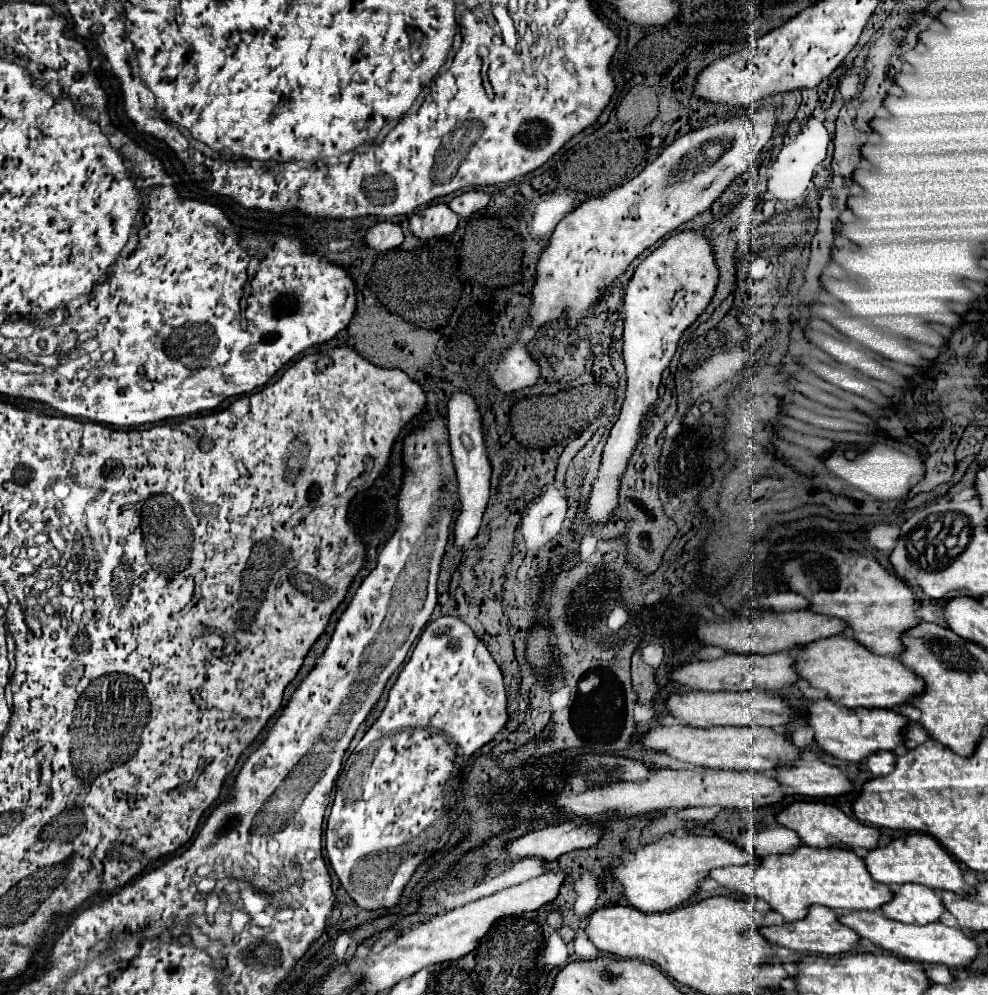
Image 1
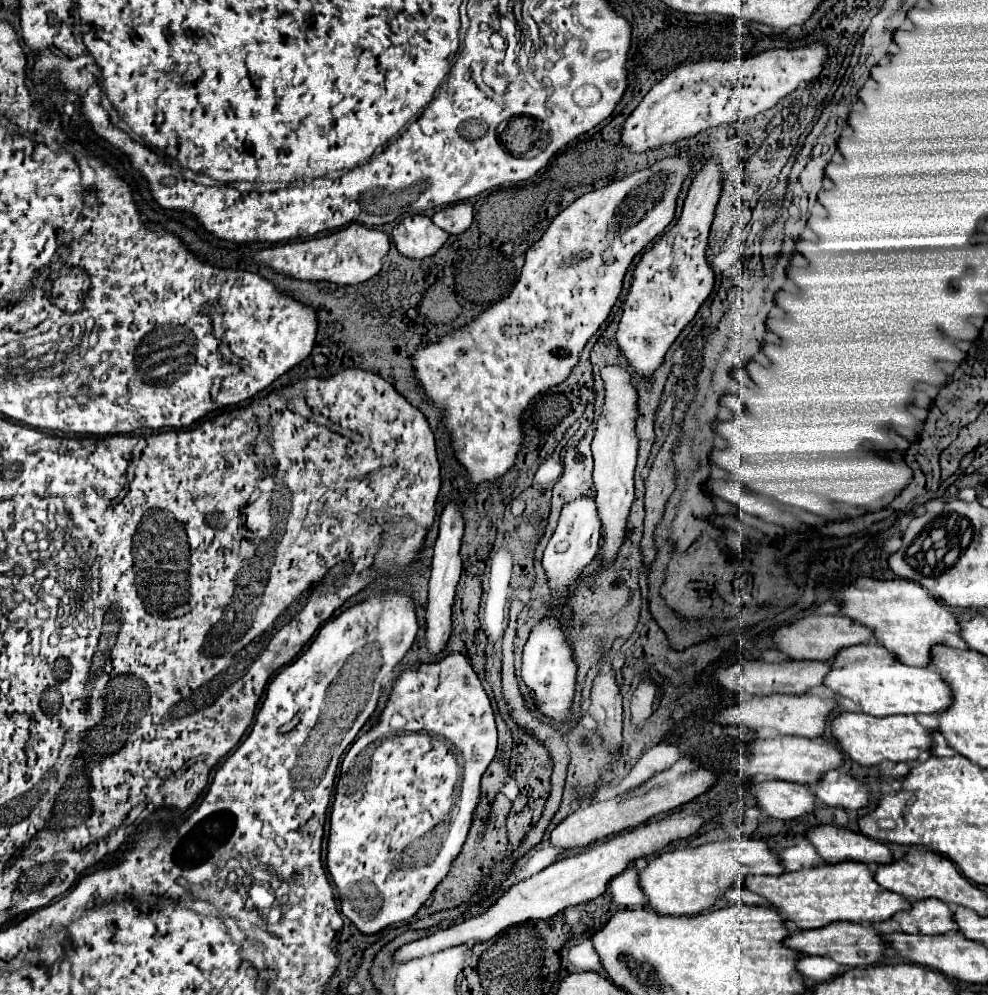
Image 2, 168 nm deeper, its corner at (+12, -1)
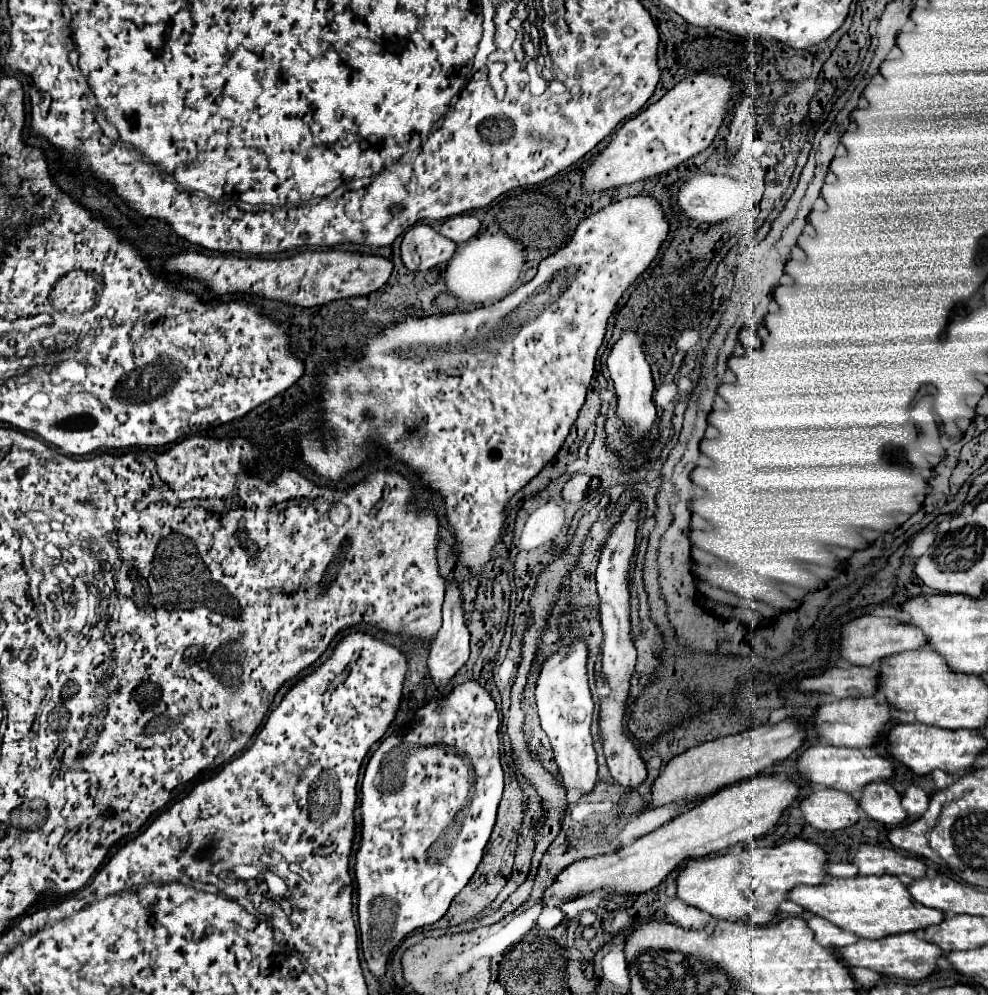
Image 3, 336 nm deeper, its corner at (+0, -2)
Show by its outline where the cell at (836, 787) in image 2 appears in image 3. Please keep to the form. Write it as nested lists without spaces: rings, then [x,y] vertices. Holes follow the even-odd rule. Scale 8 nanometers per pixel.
[[[870,783],[864,787],[860,803],[864,803],[864,813],[884,825],[896,827],[908,817],[906,809],[902,807],[900,793],[888,783]]]

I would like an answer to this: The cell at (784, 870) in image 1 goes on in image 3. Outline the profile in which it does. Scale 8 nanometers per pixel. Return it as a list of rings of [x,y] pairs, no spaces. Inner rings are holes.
[[[882,875],[880,879],[876,879],[876,877],[852,877],[852,879],[834,877],[834,879],[830,879],[830,883],[820,885],[820,887],[800,885],[796,889],[792,889],[790,901],[802,905],[812,915],[824,917],[830,923],[834,923],[834,925],[858,935],[858,937],[864,937],[864,939],[882,939],[882,937],[888,937],[888,935],[914,933],[914,931],[922,931],[922,929],[932,927],[932,925],[940,925],[944,921],[942,911],[936,911],[936,909],[930,909],[930,907],[924,907],[922,903],[918,903],[912,895],[908,895],[906,883],[902,879],[896,879],[896,877],[890,877],[890,875]]]

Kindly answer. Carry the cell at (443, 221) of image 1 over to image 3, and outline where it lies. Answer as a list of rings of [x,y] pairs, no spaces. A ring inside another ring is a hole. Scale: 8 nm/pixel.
[[[418,223],[406,231],[400,255],[408,271],[428,271],[434,265],[448,261],[454,255],[454,249],[456,245],[448,243],[436,229]]]

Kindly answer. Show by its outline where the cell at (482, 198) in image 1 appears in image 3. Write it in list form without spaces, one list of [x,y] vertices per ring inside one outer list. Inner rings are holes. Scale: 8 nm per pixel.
[[[458,215],[452,217],[448,221],[444,221],[438,229],[440,235],[444,235],[446,239],[454,241],[454,243],[464,243],[468,239],[472,239],[480,229],[480,221],[474,215]]]

